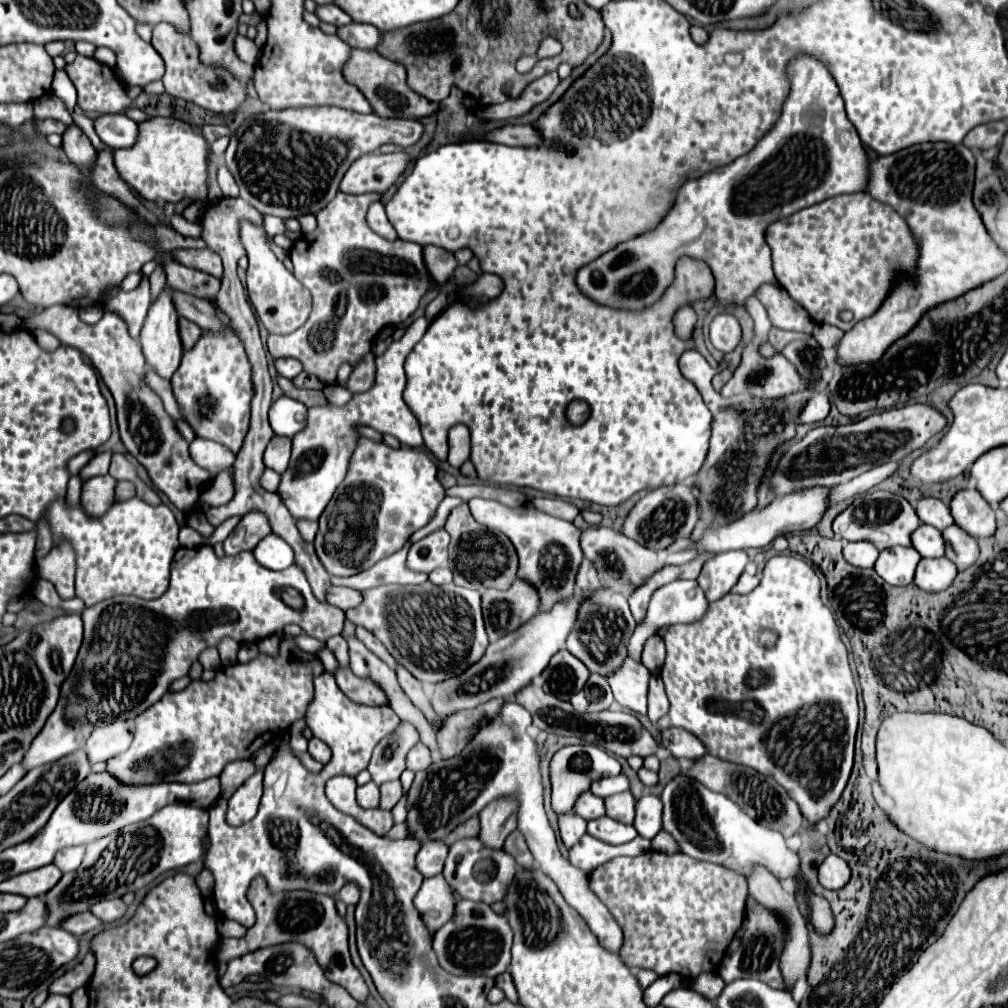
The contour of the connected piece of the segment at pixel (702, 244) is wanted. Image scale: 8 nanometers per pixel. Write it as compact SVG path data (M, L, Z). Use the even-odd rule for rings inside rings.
M800 52L788 62L786 78L790 82L790 92L784 100L780 118L748 154L732 160L726 166L718 166L700 178L684 182L678 190L674 208L656 228L648 230L644 236L636 236L624 244L618 244L576 272L576 286L586 298L616 310L644 310L656 304L672 284L678 258L690 256L704 260L710 266L720 302L744 304L760 284L776 282L772 272L772 256L766 242L766 228L770 224L826 198L866 190L866 150L856 128L846 118L844 100L828 68L818 58Z

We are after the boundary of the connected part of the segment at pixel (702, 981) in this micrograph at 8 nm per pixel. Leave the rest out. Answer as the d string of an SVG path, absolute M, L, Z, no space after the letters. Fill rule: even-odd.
M702 972L694 978L692 988L710 1000L715 1000L725 986L724 980L714 972Z

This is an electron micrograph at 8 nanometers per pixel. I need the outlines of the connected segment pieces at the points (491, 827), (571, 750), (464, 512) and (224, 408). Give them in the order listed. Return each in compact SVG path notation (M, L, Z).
M498 800L496 804L488 804L480 812L480 842L484 848L500 850L506 836L516 828L516 804L512 800Z
M582 744L582 746L564 746L560 748L552 762L550 762L550 780L552 780L552 810L556 814L572 814L574 804L580 798L580 794L590 790L590 784L594 780L606 778L606 776L616 776L620 774L620 762L610 756L608 752L600 750L598 746L592 744Z
M466 502L456 506L444 526L450 532L450 570L454 572L454 582L464 588L484 590L484 588L508 588L516 578L518 556L512 542L502 532L492 532L486 526L478 524Z
M230 324L228 336L212 336L212 332L204 332L192 350L184 350L180 368L172 376L172 388L184 410L184 418L196 430L196 436L216 440L238 454L250 422L252 380L244 346L230 330Z

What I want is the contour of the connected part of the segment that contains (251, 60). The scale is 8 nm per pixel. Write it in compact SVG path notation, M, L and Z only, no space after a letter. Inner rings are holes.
M236 36L234 40L234 50L238 54L238 58L246 64L256 64L258 60L258 54L260 54L260 48L250 40L250 38L244 38L244 36Z

